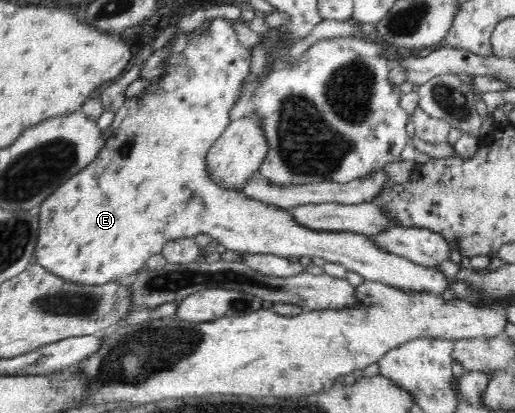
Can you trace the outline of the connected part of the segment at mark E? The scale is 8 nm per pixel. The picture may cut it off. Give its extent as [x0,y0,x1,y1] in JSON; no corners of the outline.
[34,17,452,295]

